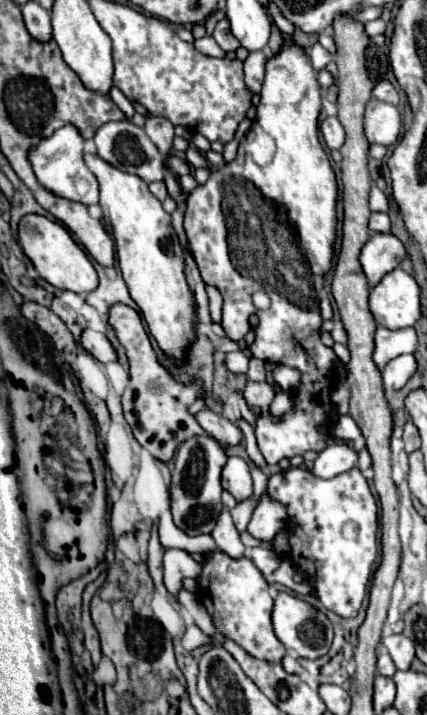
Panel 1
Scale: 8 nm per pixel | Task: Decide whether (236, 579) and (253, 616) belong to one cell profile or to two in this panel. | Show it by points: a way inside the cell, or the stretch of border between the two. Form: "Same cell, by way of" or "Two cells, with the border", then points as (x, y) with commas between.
Same cell, by way of (246, 598)

